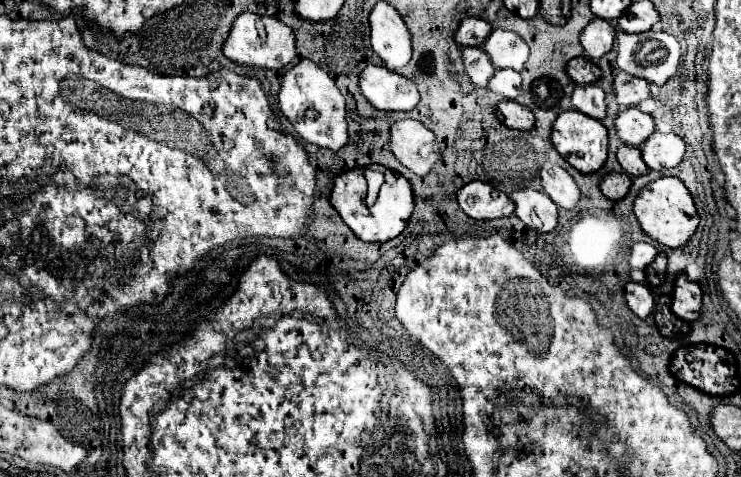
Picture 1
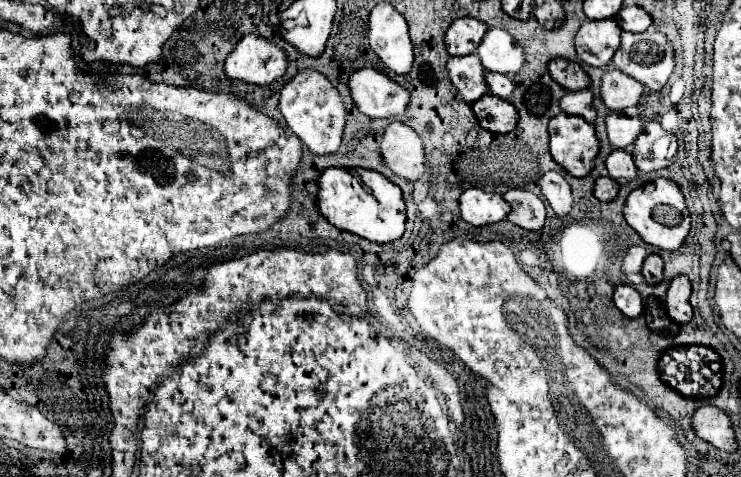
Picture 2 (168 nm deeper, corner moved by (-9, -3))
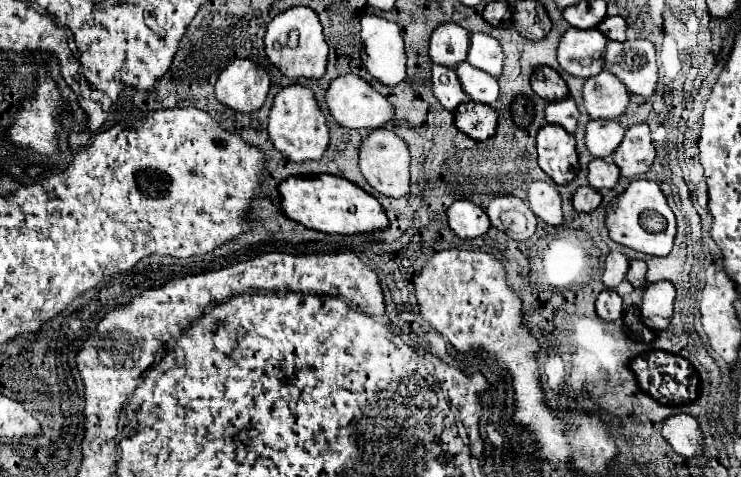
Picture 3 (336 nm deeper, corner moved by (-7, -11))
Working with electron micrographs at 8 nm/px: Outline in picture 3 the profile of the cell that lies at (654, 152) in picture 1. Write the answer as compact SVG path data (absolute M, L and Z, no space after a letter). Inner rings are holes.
M634 124L626 130L622 144L614 150L612 162L618 166L620 176L632 178L636 174L648 172L656 158L656 148L650 138L646 124Z

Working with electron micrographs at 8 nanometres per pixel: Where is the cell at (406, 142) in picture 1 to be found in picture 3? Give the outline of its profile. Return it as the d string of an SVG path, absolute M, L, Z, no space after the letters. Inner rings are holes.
M378 128L372 130L360 144L360 152L358 152L358 168L362 172L362 176L368 180L368 184L390 198L400 198L404 194L408 194L408 186L410 186L410 152L408 146L404 144L402 138L398 138L394 132Z

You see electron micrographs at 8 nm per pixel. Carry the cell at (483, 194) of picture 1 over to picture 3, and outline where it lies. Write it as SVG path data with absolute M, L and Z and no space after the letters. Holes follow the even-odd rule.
M456 200L448 210L446 210L448 226L458 238L476 238L486 234L490 228L488 214L474 206L468 200Z

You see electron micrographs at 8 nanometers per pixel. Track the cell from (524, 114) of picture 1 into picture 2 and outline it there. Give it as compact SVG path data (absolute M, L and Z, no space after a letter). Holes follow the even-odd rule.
M486 94L472 104L472 110L474 110L480 126L490 132L506 134L506 132L512 132L518 124L516 106L504 98Z

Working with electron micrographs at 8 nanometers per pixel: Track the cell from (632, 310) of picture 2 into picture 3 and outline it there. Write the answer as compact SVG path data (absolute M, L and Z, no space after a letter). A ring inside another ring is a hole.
M602 290L596 296L594 304L596 304L596 314L606 322L622 318L622 298L614 290Z

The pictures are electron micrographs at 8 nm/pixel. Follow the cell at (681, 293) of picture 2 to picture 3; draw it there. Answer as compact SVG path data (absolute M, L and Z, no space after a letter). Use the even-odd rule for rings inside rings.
M660 280L648 284L642 292L642 304L640 304L640 316L644 324L652 330L668 328L672 320L674 298L676 298L676 290L670 282Z

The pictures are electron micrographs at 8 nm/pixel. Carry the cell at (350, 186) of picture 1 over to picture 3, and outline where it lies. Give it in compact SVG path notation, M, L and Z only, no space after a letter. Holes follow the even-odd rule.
M330 174L290 176L278 184L278 194L282 214L312 230L320 230L326 234L364 234L388 226L388 218L380 202L346 178Z

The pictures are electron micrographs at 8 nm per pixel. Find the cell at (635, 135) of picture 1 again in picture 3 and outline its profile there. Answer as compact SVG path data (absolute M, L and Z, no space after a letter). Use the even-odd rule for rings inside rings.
M590 120L584 130L586 148L594 158L608 158L622 142L624 128L614 120Z

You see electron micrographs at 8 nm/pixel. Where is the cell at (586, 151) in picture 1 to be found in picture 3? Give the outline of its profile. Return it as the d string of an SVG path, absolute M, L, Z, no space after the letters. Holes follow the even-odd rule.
M546 124L536 134L540 168L556 182L568 184L578 172L578 152L574 138L556 124Z

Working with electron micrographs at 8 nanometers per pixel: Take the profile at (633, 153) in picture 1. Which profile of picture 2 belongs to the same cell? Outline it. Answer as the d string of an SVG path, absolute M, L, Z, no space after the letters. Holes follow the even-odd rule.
M614 150L608 158L606 158L606 168L608 168L608 174L614 178L614 180L634 180L636 174L638 174L638 168L632 160L632 154L626 152L626 150Z

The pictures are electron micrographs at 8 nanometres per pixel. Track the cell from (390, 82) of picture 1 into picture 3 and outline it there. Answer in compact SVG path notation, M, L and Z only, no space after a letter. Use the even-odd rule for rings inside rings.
M356 74L338 76L326 90L326 104L328 104L328 110L334 116L334 120L344 128L376 130L376 128L384 126L388 120L394 118L392 104Z

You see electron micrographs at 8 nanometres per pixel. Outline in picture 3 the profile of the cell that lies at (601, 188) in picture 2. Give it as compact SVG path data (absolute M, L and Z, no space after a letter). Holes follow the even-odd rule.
M580 186L572 196L572 206L576 212L592 212L596 206L600 206L600 202L600 192L590 186Z

